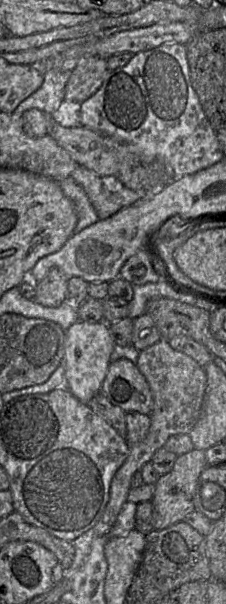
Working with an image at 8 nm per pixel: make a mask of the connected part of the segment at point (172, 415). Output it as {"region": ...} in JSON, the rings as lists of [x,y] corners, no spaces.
{"region":[[[161,339],[141,350],[135,364],[148,382],[153,396],[153,409],[149,414],[150,427],[144,439],[130,445],[125,462],[112,478],[109,501],[103,515],[93,526],[93,532],[99,536],[106,535],[112,528],[117,515],[127,501],[133,475],[150,462],[154,453],[163,448],[169,437],[188,434],[193,428],[199,417],[206,391],[204,367],[182,351],[173,349],[167,339]]]}

